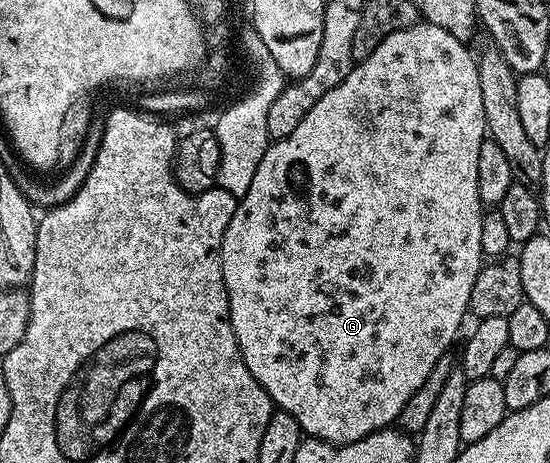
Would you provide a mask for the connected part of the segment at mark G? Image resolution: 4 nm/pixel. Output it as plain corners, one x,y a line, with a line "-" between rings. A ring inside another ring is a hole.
425,22
413,24
404,30
396,30
396,34
388,34
388,38
384,38
384,42
380,42
380,46
376,46
376,50
372,50
372,54
368,54
366,60
355,63
354,69
350,71
348,78
344,78
344,82
340,82
340,86
328,90
328,94
324,94
324,98
320,98
320,102
316,102
316,106
312,106
312,110
308,110
308,114
304,114
300,126
296,126
296,130
292,130
292,134
288,134
288,138
280,138
266,147
264,158
260,158
260,166
256,166
256,175
252,177
252,186
248,186
248,194
240,197
236,210
232,214
232,222
228,222
228,230
224,230
222,273
228,290
230,325
236,334
236,342
240,346
244,366
248,366
248,370
252,370
252,378
256,378
256,382
260,382
260,386
264,386
275,409
292,414
292,418
296,418
296,422
302,427
302,431
307,437
326,440
329,444
351,444
368,434
379,432
382,428
391,427
397,421
400,410
404,410
404,402
408,402
408,398
412,398
412,394
416,394
416,390
420,390
420,386
424,386
424,382
428,378
428,374
432,374
436,362
440,362
447,355
446,351
449,350
450,343
457,338
458,331
462,328
462,319
467,319
472,285
475,284
476,274
480,274
484,263
480,250
480,226
484,215
484,205
478,193
476,165
480,146
487,140
488,133
484,118
484,102
480,98
478,61
475,53
470,53
466,48
469,47
452,34
448,34
448,30
-
300,166
304,170
306,178
304,197
298,194
292,184
293,174
299,170

